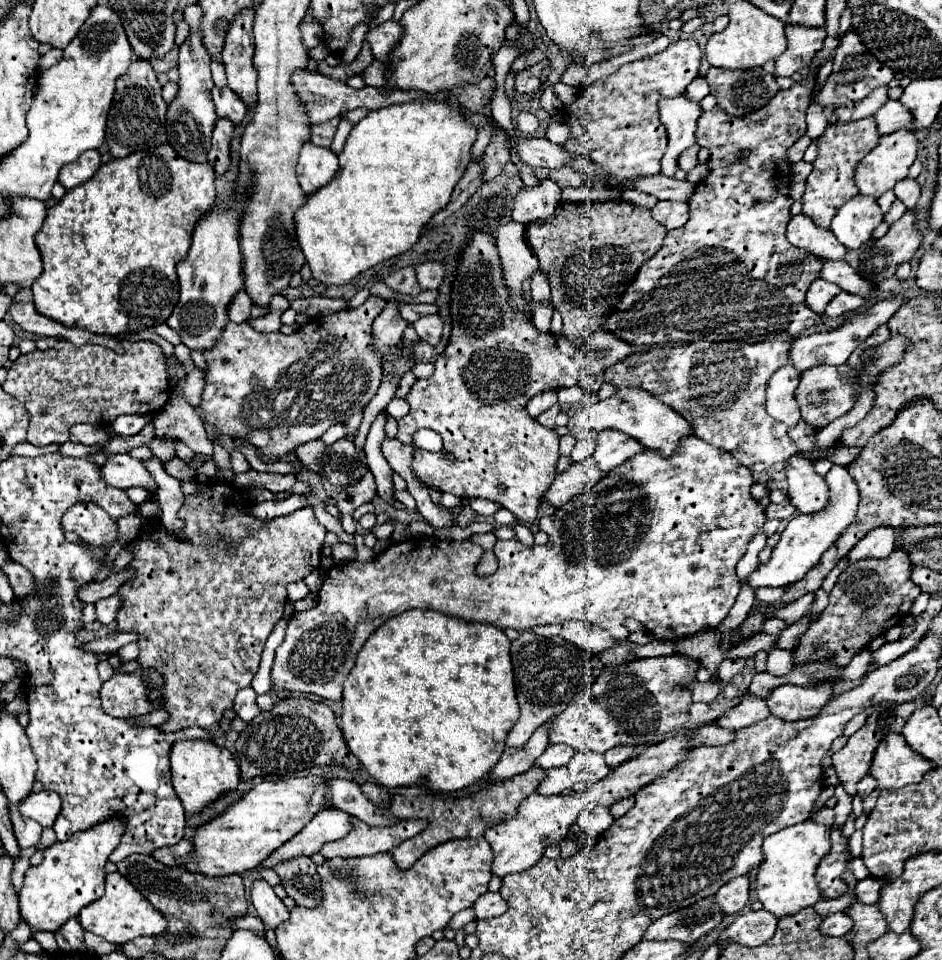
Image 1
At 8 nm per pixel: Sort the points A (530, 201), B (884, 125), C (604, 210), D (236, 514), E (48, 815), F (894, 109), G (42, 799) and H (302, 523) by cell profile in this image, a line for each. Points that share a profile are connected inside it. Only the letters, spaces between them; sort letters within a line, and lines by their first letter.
A
B F
C
D H
E G

